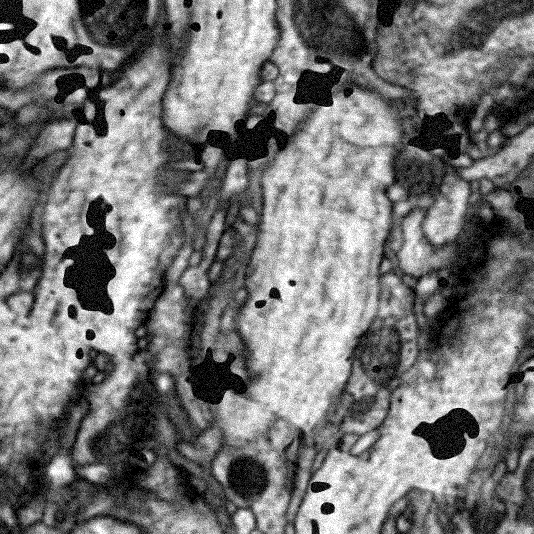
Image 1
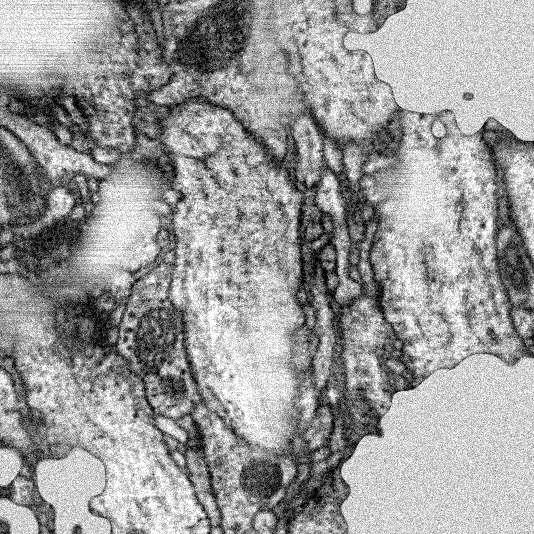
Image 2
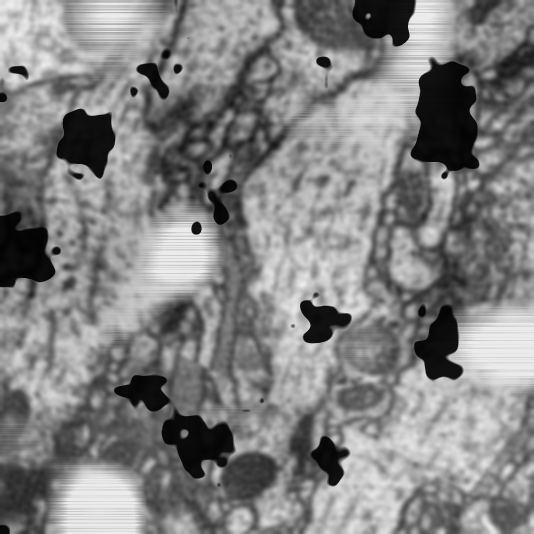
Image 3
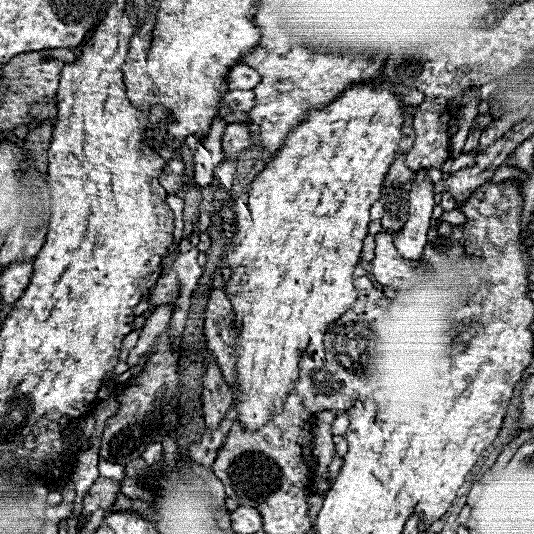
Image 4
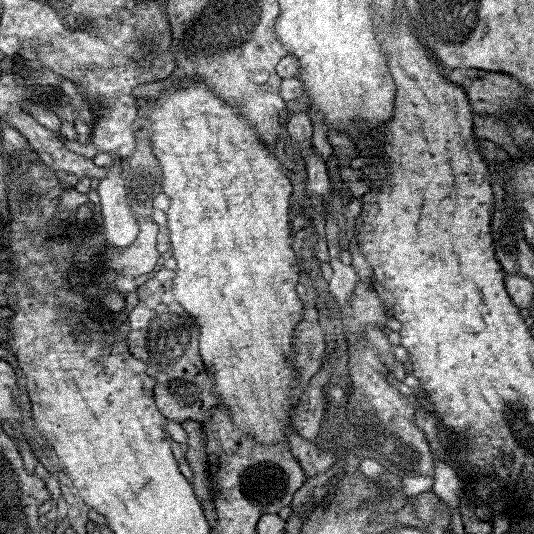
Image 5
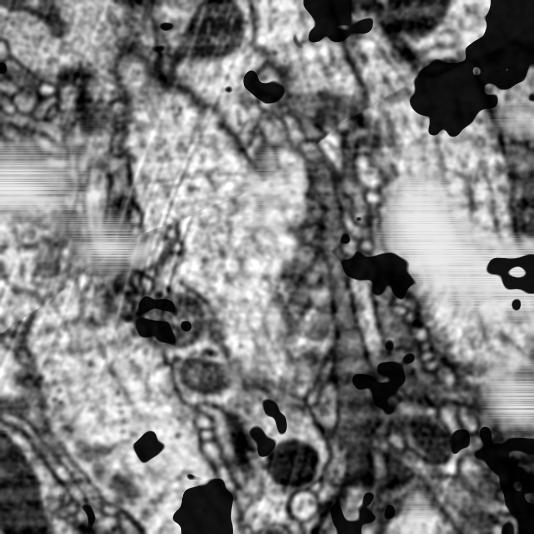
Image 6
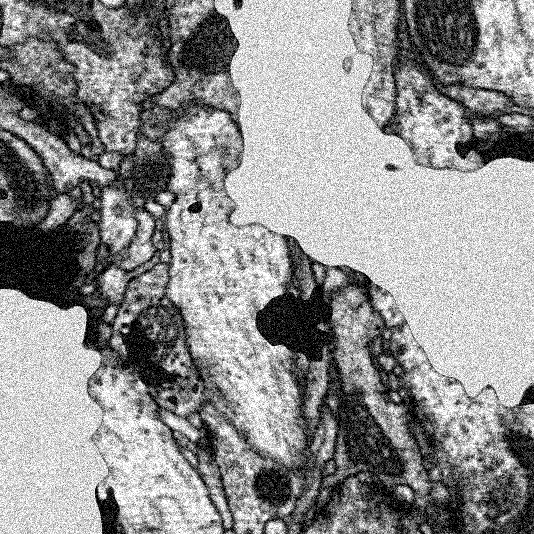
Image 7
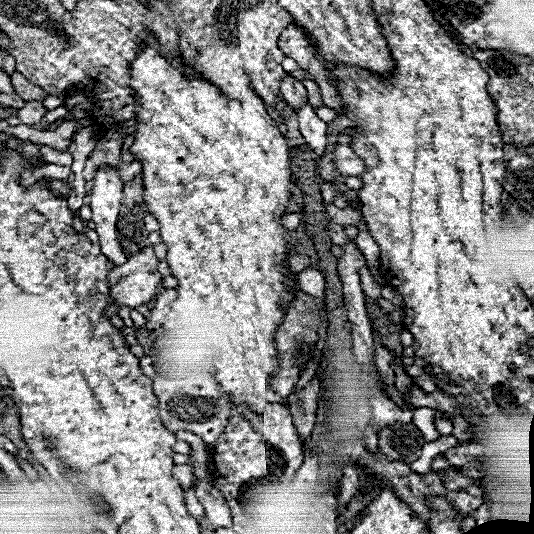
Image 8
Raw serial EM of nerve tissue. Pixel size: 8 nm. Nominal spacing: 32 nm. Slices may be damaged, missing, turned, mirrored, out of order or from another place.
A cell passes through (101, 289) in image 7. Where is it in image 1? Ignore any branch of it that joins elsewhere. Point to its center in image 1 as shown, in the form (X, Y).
(426, 287)

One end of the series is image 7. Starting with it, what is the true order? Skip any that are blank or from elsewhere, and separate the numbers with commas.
7, 2, 1, 5, 4, 3, 6, 8

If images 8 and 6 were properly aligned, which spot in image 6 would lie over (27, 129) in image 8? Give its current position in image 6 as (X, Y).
(23, 117)

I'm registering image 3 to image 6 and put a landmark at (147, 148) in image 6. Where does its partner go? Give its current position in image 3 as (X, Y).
(384, 131)

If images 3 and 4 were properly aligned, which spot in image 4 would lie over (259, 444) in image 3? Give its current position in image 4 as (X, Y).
(265, 441)

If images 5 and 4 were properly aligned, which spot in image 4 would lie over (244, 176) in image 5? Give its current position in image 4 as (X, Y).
(300, 183)

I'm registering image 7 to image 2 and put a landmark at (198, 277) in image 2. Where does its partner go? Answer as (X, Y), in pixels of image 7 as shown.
(195, 275)

